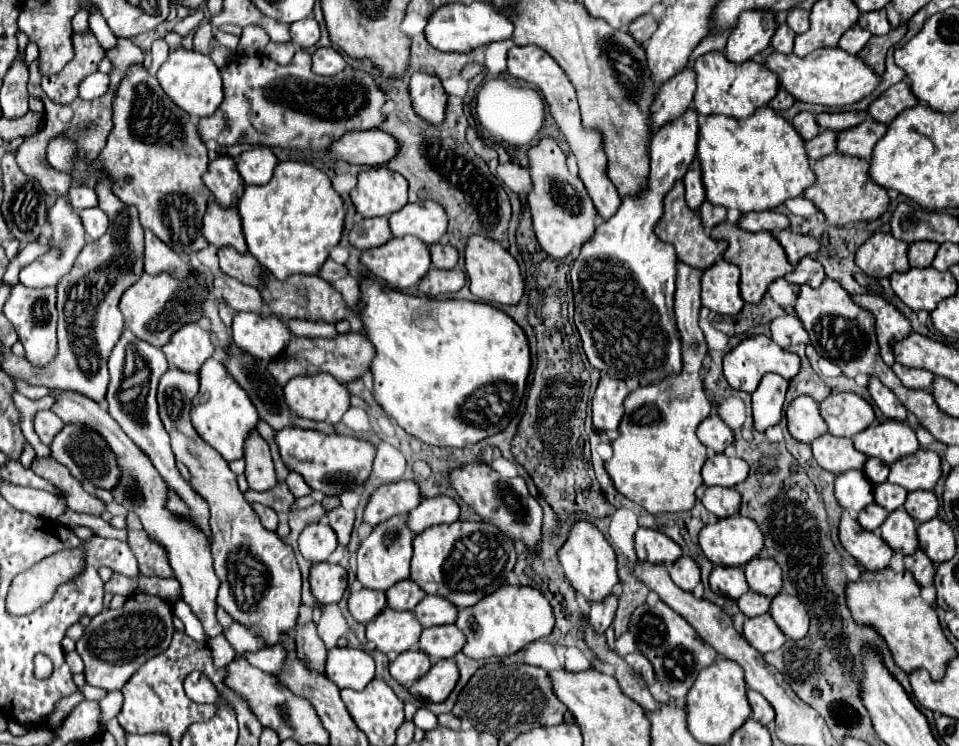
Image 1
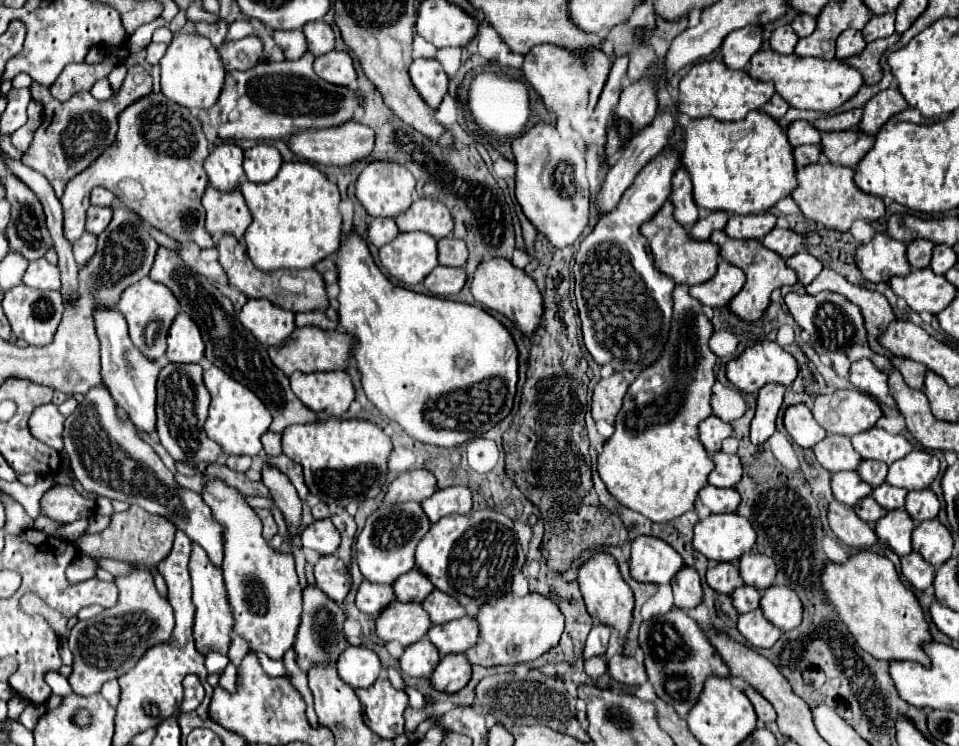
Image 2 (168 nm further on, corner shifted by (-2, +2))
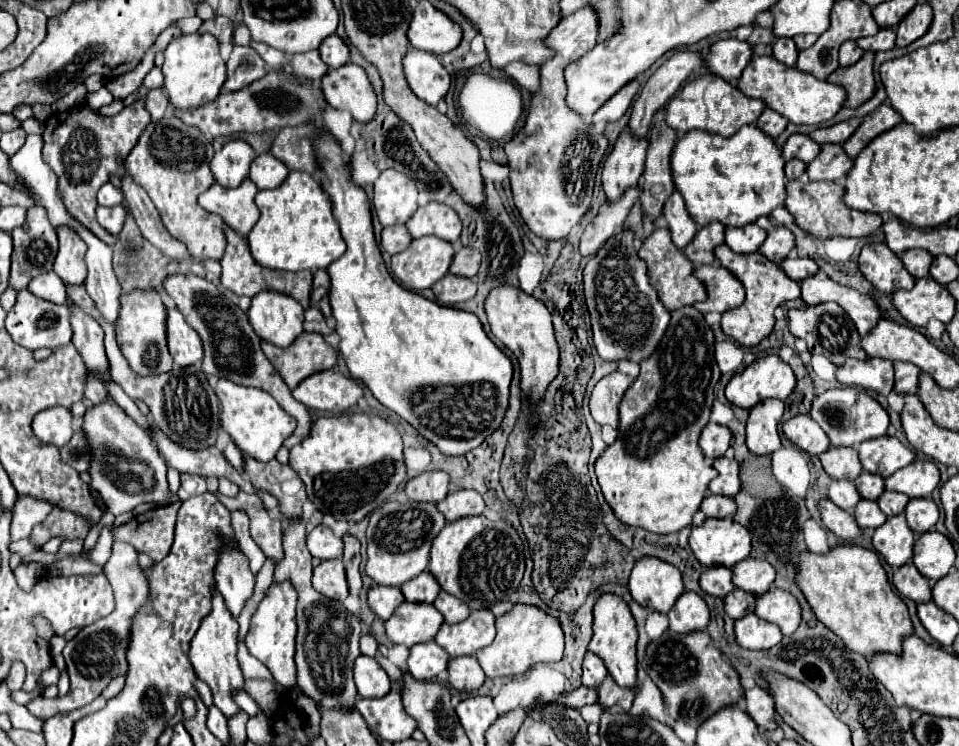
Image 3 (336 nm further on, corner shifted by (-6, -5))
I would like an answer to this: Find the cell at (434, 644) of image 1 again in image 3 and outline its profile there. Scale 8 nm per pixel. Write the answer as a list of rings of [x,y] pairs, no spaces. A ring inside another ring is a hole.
[[[487,609],[471,611],[471,615],[455,625],[441,625],[435,643],[443,647],[449,657],[475,655],[477,649],[491,645],[495,637],[495,615]]]

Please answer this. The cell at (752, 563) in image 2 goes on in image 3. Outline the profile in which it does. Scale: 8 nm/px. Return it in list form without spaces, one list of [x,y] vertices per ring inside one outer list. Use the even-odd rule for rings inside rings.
[[[743,559],[733,567],[733,583],[753,595],[763,595],[775,581],[775,569],[763,559]]]

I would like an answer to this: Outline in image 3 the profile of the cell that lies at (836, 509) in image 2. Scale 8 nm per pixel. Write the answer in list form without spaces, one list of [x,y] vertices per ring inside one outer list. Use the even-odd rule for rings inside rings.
[[[829,499],[819,503],[819,511],[823,517],[823,525],[835,533],[841,541],[853,541],[857,537],[861,537],[861,527],[857,525],[855,517],[839,507],[835,507]]]

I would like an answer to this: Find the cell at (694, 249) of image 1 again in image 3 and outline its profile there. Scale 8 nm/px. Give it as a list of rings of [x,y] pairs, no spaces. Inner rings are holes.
[[[667,227],[653,231],[639,249],[639,257],[647,261],[649,267],[649,275],[651,275],[651,285],[657,289],[661,303],[673,311],[673,309],[681,309],[685,305],[693,305],[695,301],[705,301],[707,299],[707,289],[703,285],[703,281],[699,281],[695,277],[695,265],[691,261],[687,261],[685,253],[681,249],[677,249],[671,241],[671,231]]]

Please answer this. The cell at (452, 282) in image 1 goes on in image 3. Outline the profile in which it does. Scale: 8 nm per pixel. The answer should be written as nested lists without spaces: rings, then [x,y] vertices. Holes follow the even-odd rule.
[[[447,273],[439,283],[435,283],[431,287],[431,291],[435,293],[439,303],[455,305],[455,303],[473,299],[475,291],[477,291],[477,283],[475,283],[475,279],[467,279],[467,277]]]

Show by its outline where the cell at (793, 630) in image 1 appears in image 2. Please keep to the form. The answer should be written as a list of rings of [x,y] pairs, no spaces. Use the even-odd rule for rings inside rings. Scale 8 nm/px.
[[[777,584],[769,586],[763,592],[759,608],[763,610],[763,616],[783,632],[799,626],[803,614],[799,596],[791,588],[777,586]]]

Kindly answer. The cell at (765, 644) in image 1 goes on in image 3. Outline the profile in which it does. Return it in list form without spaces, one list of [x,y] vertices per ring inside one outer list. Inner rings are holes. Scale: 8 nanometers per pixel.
[[[747,615],[735,621],[735,637],[743,649],[767,651],[781,641],[781,631],[777,625],[763,621],[757,615]]]

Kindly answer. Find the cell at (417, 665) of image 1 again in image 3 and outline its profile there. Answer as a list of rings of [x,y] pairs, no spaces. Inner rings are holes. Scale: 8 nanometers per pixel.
[[[419,643],[411,647],[411,655],[407,659],[409,673],[419,681],[433,681],[441,671],[447,669],[449,655],[435,643]]]

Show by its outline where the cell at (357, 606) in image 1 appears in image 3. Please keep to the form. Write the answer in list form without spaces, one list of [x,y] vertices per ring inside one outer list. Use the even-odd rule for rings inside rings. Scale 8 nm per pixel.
[[[373,585],[367,593],[367,603],[369,603],[369,609],[381,617],[383,621],[387,617],[391,617],[391,613],[405,601],[401,589],[395,589],[395,587],[385,587],[385,585]]]

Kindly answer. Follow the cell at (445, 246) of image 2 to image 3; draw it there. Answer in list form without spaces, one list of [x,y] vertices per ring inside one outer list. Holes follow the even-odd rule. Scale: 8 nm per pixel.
[[[461,247],[449,267],[449,273],[453,275],[461,275],[461,277],[475,277],[479,271],[479,263],[481,263],[481,253],[473,247]]]

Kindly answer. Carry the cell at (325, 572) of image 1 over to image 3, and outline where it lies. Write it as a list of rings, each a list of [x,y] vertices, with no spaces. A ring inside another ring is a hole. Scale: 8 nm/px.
[[[339,559],[321,561],[321,565],[317,565],[313,571],[313,587],[329,599],[345,601],[349,595],[349,587],[343,563]]]

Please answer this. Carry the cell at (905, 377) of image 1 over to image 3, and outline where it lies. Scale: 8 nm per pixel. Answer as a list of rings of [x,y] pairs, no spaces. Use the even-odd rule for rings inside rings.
[[[893,363],[895,367],[895,391],[897,393],[917,393],[919,391],[919,369],[913,363]]]

